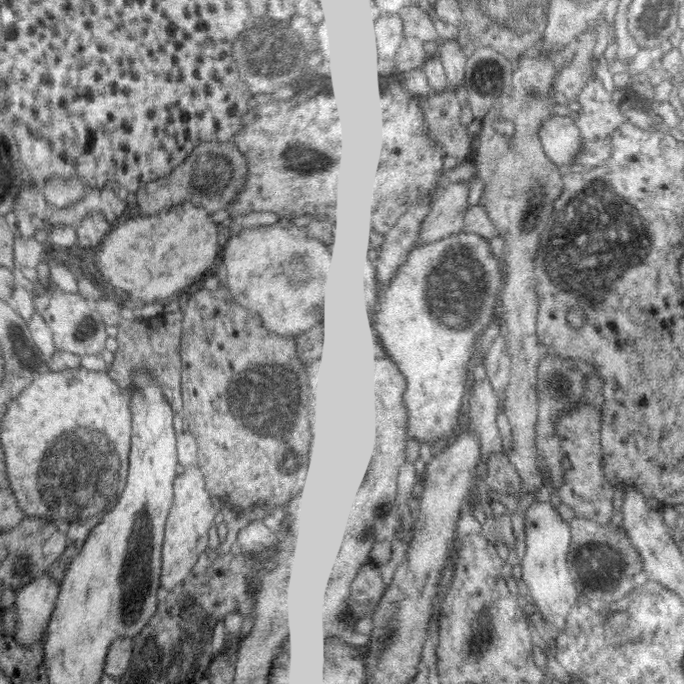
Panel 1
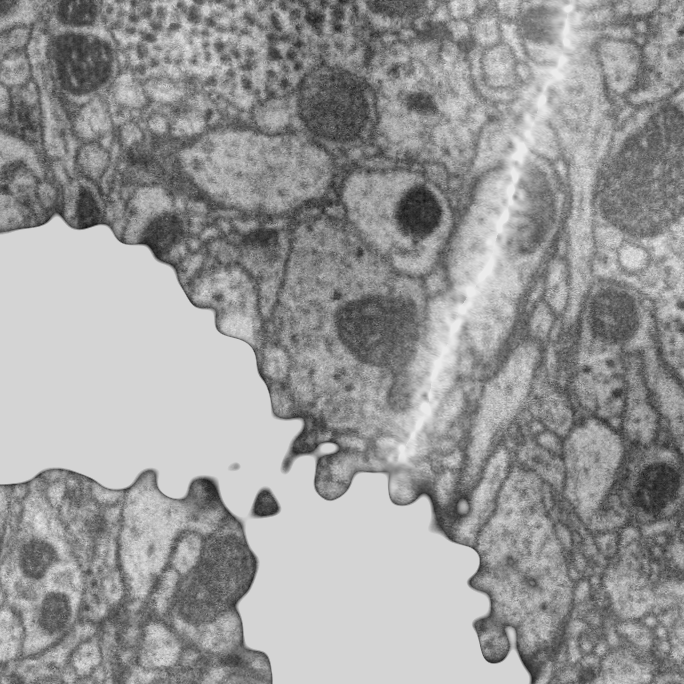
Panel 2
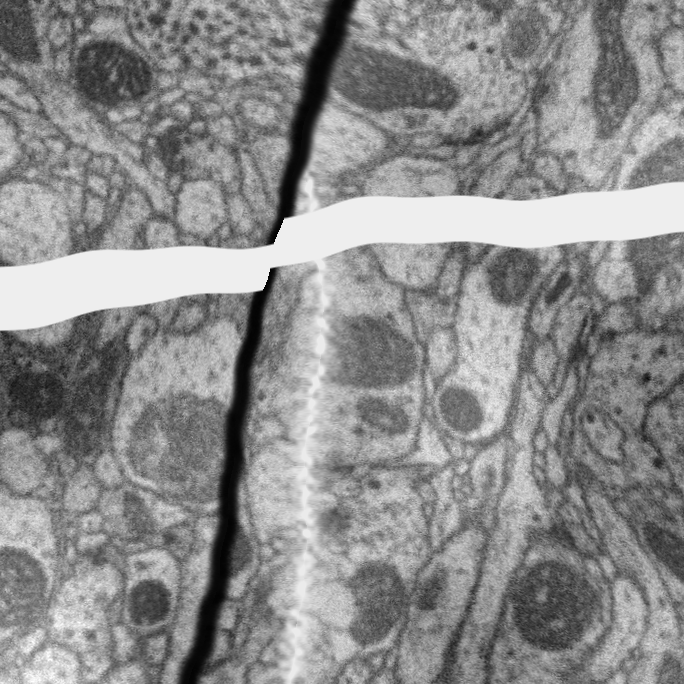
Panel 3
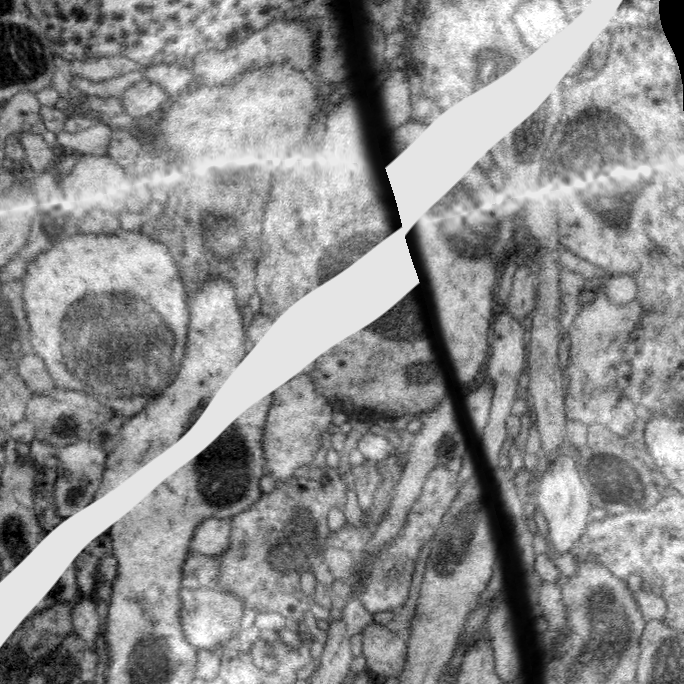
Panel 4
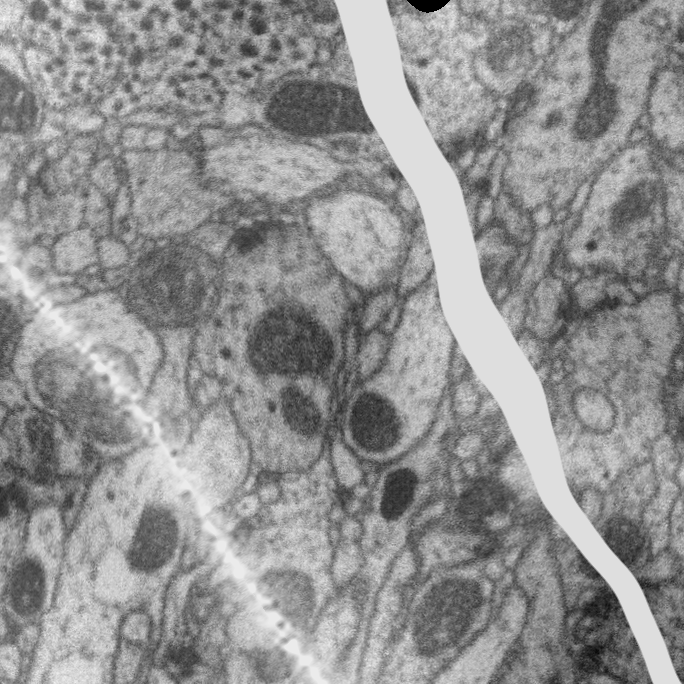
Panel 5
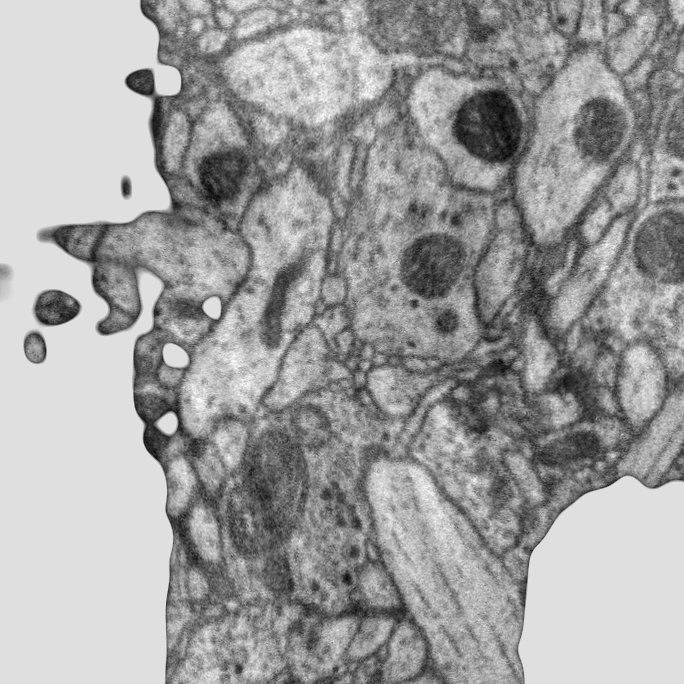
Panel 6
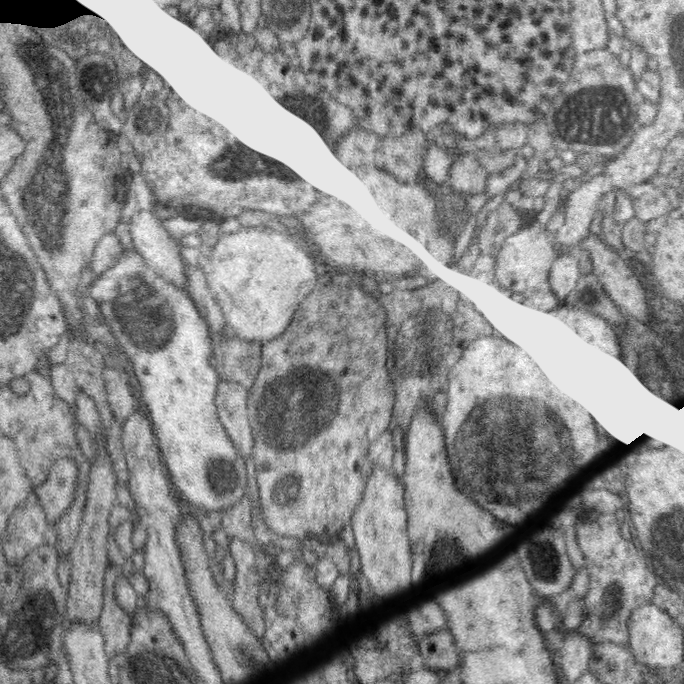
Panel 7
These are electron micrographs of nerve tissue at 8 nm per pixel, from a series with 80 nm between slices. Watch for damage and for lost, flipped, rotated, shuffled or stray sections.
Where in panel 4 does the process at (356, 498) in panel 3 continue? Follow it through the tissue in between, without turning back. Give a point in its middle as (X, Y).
(378, 578)

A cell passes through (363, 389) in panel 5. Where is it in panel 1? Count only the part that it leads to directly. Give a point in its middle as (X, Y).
(435, 309)

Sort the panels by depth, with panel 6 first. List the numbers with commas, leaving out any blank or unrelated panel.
6, 2, 1, 4, 7, 3, 5

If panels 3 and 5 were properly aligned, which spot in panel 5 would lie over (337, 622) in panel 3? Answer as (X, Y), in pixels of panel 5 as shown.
(247, 652)

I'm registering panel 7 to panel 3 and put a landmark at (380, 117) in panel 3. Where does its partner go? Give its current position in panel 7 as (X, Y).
(288, 194)

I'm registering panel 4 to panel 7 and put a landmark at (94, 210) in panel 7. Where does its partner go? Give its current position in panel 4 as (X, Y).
(438, 80)

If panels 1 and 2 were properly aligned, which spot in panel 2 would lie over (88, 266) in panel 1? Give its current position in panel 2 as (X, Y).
(183, 160)

